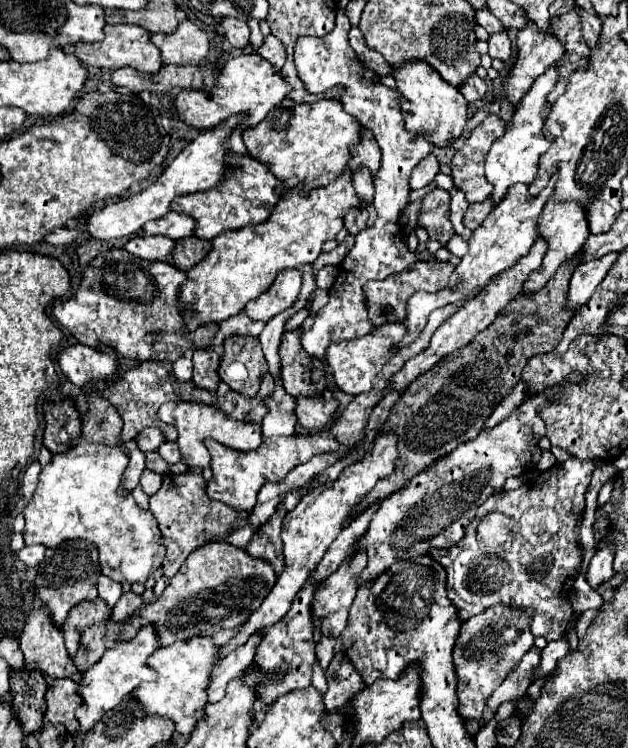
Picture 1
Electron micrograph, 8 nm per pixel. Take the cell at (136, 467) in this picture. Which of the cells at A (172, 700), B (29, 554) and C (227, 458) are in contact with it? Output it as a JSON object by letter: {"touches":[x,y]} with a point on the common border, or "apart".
{"A":"apart","B":"apart","C":"apart"}

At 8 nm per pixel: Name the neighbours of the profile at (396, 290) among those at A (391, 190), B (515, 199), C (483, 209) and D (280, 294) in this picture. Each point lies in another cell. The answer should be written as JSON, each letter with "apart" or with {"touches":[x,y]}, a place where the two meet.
{"A":{"touches":[380,280]},"B":{"touches":[426,291]},"C":"apart","D":"apart"}

